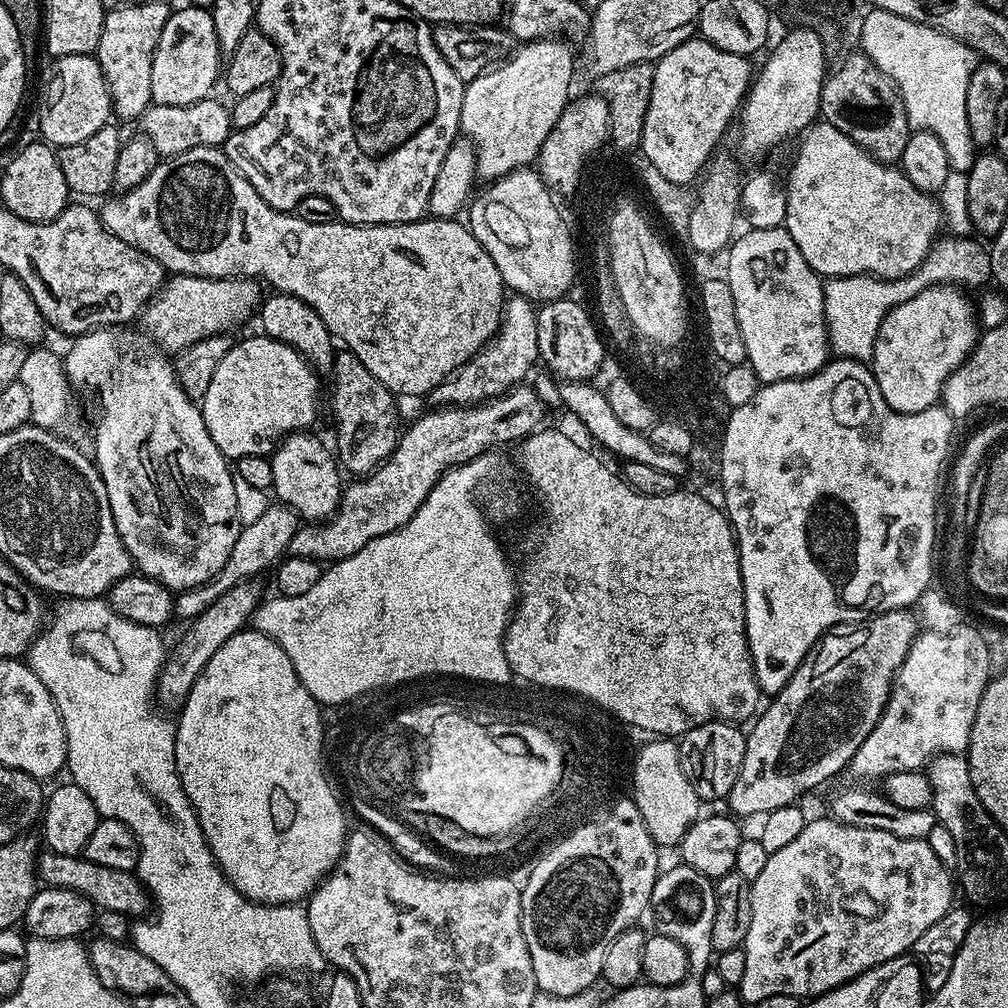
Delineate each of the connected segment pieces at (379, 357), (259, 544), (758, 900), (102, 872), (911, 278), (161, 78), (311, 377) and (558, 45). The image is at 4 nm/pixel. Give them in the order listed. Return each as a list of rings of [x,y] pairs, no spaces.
[[[195,148],[177,156],[161,159],[156,169],[141,184],[115,198],[117,200],[105,199],[104,209],[102,207],[99,209],[98,215],[104,223],[104,228],[110,234],[122,238],[122,242],[134,246],[139,252],[144,252],[150,258],[157,260],[163,266],[165,273],[205,276],[206,278],[226,278],[227,276],[259,278],[265,285],[268,283],[276,292],[285,292],[294,298],[302,298],[302,302],[306,302],[306,306],[310,306],[310,310],[314,310],[314,314],[318,314],[318,318],[326,322],[333,337],[339,343],[341,340],[344,343],[341,345],[347,351],[353,352],[358,362],[362,362],[362,366],[366,366],[366,370],[370,370],[370,374],[374,374],[374,378],[378,378],[378,382],[382,382],[382,386],[386,386],[397,397],[424,396],[427,392],[428,395],[435,393],[436,387],[444,381],[445,376],[452,375],[456,369],[462,367],[476,351],[484,347],[500,331],[500,320],[504,316],[506,299],[504,279],[502,274],[498,274],[498,266],[494,266],[490,254],[486,254],[478,238],[474,238],[467,223],[459,219],[425,218],[409,224],[346,224],[343,222],[311,224],[302,222],[302,218],[298,218],[292,212],[279,212],[266,202],[262,202],[254,186],[250,186],[250,182],[246,182],[246,178],[238,174],[238,170],[228,161],[226,154],[220,148]]]
[[[279,502],[269,503],[264,513],[254,522],[243,525],[238,534],[238,542],[230,550],[230,558],[226,558],[226,566],[214,574],[205,584],[189,586],[177,591],[174,596],[174,616],[178,621],[191,622],[203,614],[207,608],[214,606],[226,590],[230,590],[238,584],[253,581],[262,572],[275,569],[281,560],[285,559],[290,542],[294,538],[298,527],[298,517],[293,508]]]
[[[831,818],[809,819],[804,825],[802,834],[798,834],[798,838],[794,838],[794,842],[789,842],[787,846],[782,846],[782,850],[769,855],[762,874],[758,874],[758,878],[751,881],[751,888],[750,928],[746,932],[742,945],[746,954],[746,970],[742,973],[742,982],[738,986],[740,997],[748,1006],[755,1006],[758,1002],[762,1002],[762,998],[770,998],[774,994],[811,998],[847,984],[848,981],[855,980],[866,970],[877,968],[879,964],[884,964],[887,960],[900,958],[903,952],[911,953],[915,949],[918,938],[922,938],[922,934],[926,934],[926,930],[930,930],[930,926],[934,926],[934,922],[938,922],[938,918],[942,918],[942,914],[946,914],[954,907],[954,900],[952,900],[953,875],[942,862],[938,862],[938,854],[934,854],[934,850],[930,850],[927,839],[898,838],[886,830],[870,830],[866,826],[850,826]]]
[[[47,850],[39,853],[36,861],[39,879],[49,888],[65,888],[82,894],[97,909],[106,912],[117,912],[129,918],[140,918],[150,908],[150,893],[140,882],[135,872],[126,870],[110,870],[110,866],[98,866],[98,862],[90,862],[83,855],[71,856]]]
[[[944,234],[937,239],[932,248],[926,254],[924,261],[910,274],[906,274],[897,280],[879,280],[876,276],[834,276],[824,285],[824,321],[828,331],[828,347],[837,357],[846,360],[858,360],[868,362],[872,359],[874,350],[874,338],[878,338],[878,326],[882,326],[882,318],[894,310],[894,306],[902,306],[902,302],[910,302],[914,294],[922,294],[935,284],[955,284],[965,289],[983,289],[991,281],[990,252],[987,247],[979,244],[979,239],[972,236],[954,236]]]
[[[189,6],[180,8],[169,15],[166,26],[162,26],[162,38],[158,38],[158,46],[154,50],[148,72],[148,88],[152,91],[152,104],[162,106],[190,106],[199,100],[209,99],[211,90],[222,76],[222,53],[218,46],[218,34],[214,34],[214,18],[207,8]]]
[[[263,334],[255,335],[248,336],[245,340],[237,339],[233,343],[226,358],[218,362],[218,370],[214,370],[214,379],[210,382],[204,399],[199,401],[200,413],[204,416],[210,438],[214,438],[214,446],[218,446],[220,453],[232,462],[246,454],[271,457],[276,451],[276,445],[285,436],[311,429],[311,424],[320,412],[321,377],[309,364],[308,359],[281,340]]]
[[[541,38],[521,43],[507,60],[465,83],[460,131],[475,147],[477,177],[485,176],[485,181],[492,182],[518,168],[529,167],[539,157],[550,130],[554,130],[554,122],[562,118],[562,110],[573,95],[572,71],[576,64],[568,44],[571,43],[564,38]]]

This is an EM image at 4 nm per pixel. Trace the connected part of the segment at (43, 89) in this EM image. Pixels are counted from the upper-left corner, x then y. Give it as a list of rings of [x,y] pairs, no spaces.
[[[70,54],[57,56],[51,61],[48,73],[40,84],[40,122],[38,122],[39,135],[49,145],[57,149],[72,146],[90,138],[94,130],[102,130],[102,126],[113,119],[112,95],[108,89],[106,78],[102,74],[102,66],[92,54]]]

